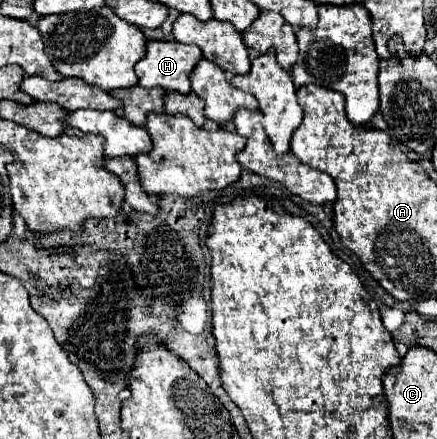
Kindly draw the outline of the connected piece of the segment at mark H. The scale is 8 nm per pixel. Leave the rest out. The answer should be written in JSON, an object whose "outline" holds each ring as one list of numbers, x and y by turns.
{"outline":[[147,41,147,55,137,61,135,73,139,77,139,85,145,89,161,87,165,91,191,93,191,73,197,63,203,59,203,53,197,45,183,45,179,41]]}

